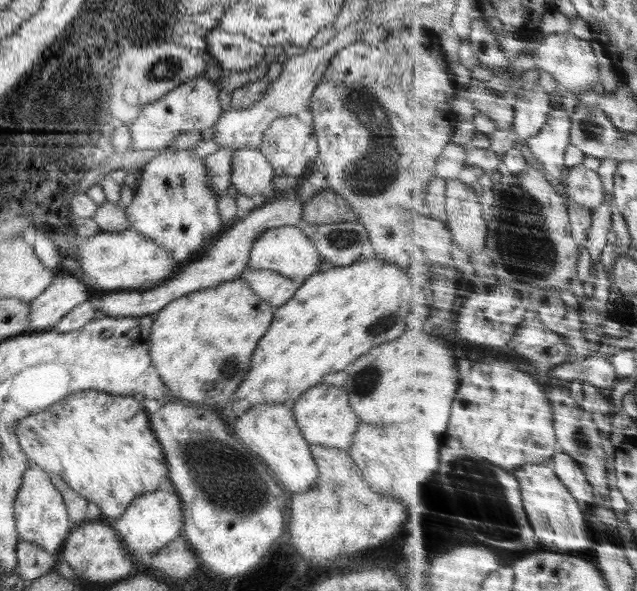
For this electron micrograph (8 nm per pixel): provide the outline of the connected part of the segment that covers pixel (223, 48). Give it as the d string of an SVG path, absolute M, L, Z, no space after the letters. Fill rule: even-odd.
M220 27L207 32L204 40L205 51L224 73L255 70L265 57L265 47L244 35L230 34Z

